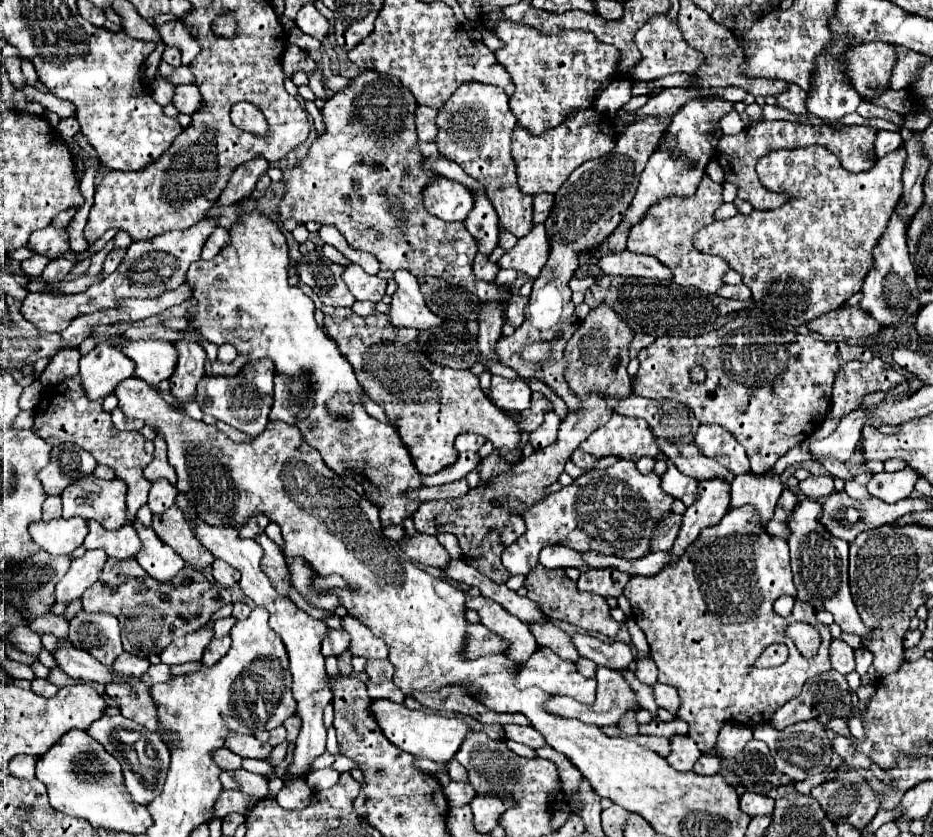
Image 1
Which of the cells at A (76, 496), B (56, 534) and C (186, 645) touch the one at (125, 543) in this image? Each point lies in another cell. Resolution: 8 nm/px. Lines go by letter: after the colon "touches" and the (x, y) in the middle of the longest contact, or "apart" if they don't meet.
A: touches (103, 527)
B: touches (87, 532)
C: apart

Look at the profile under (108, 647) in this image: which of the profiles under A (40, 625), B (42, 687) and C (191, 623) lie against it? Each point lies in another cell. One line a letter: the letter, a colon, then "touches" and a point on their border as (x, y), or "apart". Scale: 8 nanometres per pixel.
A: touches (68, 630)
B: apart
C: touches (114, 617)

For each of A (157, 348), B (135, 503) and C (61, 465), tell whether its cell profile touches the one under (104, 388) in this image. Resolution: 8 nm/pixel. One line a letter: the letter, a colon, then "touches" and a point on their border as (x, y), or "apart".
A: touches (126, 357)
B: touches (83, 391)
C: apart

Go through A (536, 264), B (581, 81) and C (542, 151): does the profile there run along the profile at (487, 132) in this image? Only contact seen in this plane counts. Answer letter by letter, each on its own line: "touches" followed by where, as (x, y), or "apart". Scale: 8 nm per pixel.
A: touches (527, 233)
B: touches (511, 111)
C: touches (516, 165)

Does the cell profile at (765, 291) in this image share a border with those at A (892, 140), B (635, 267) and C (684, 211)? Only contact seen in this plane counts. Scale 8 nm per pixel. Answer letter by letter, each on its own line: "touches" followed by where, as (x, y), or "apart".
A: touches (890, 152)
B: apart
C: touches (706, 252)

